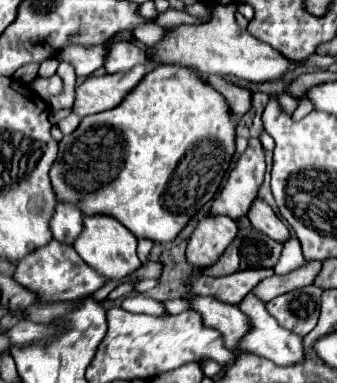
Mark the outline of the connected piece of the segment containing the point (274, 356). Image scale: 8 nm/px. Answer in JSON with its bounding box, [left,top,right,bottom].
[239,294,307,366]

